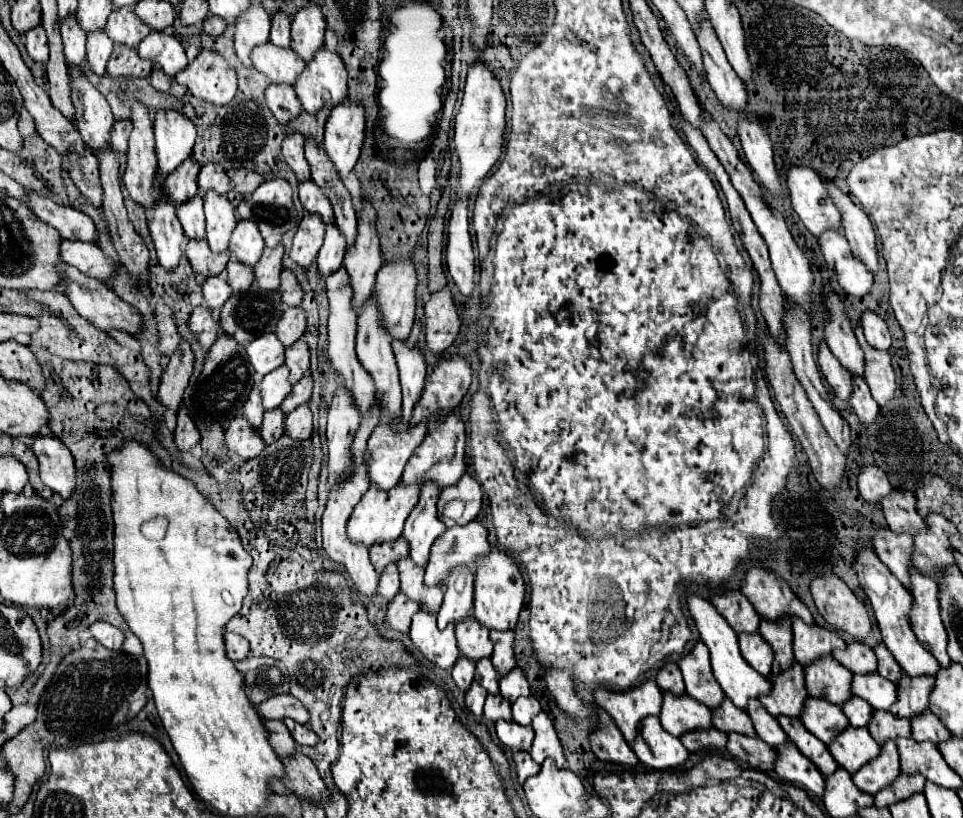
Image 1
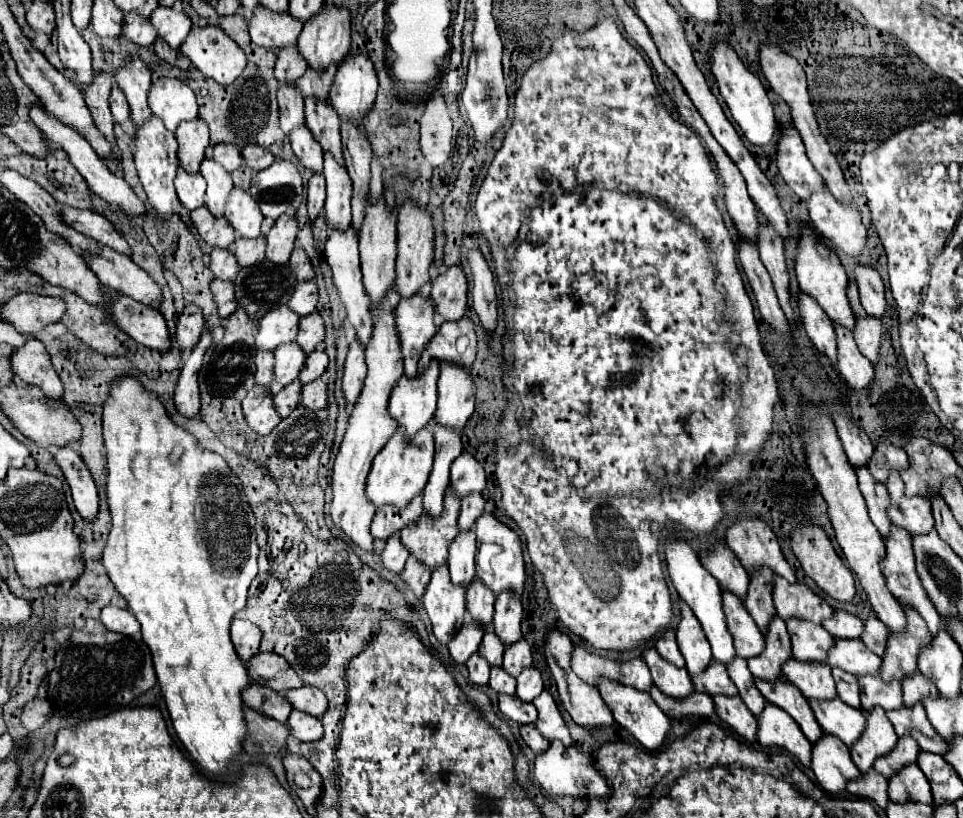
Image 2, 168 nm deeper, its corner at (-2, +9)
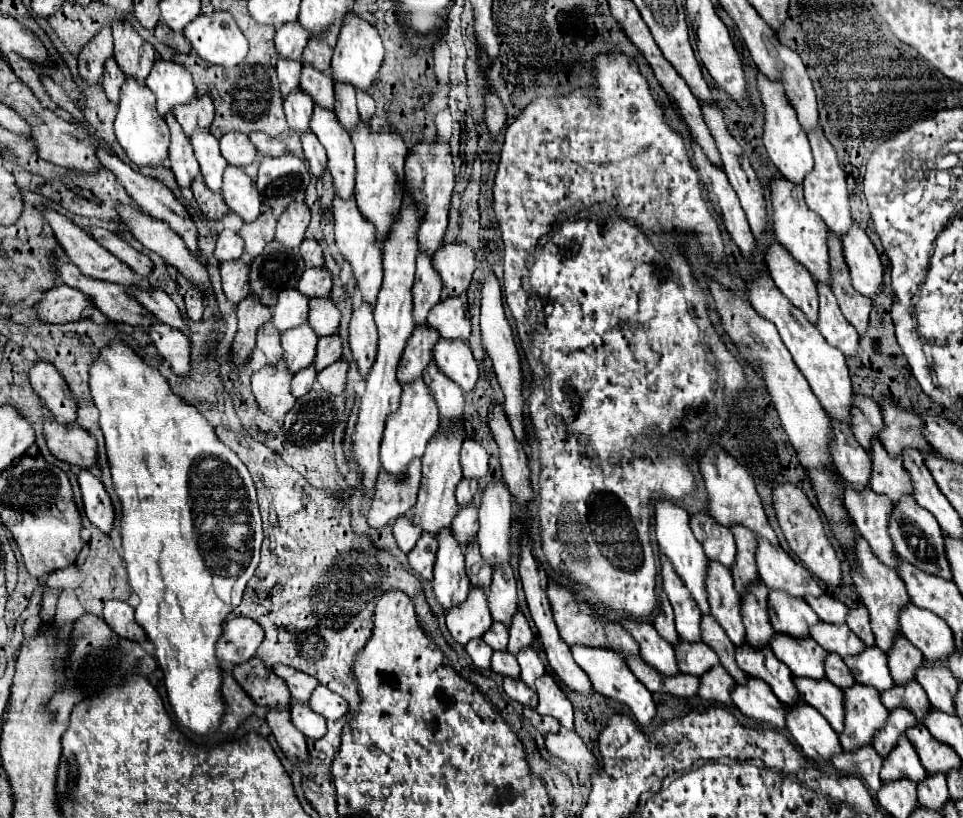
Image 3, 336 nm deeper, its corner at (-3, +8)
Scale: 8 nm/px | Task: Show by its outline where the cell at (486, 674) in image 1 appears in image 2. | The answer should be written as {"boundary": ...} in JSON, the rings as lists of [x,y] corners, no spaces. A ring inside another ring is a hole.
{"boundary":[[[487,632],[483,636],[483,642],[481,642],[477,654],[481,654],[489,662],[489,666],[501,666],[503,652],[505,652],[505,646],[501,644],[501,640],[493,632]]]}

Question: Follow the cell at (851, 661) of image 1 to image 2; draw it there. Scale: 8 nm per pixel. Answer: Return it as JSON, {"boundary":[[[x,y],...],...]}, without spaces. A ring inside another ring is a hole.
{"boundary":[[[837,610],[831,620],[823,622],[823,628],[829,630],[829,634],[833,634],[837,640],[861,640],[865,626],[857,616],[845,610]]]}

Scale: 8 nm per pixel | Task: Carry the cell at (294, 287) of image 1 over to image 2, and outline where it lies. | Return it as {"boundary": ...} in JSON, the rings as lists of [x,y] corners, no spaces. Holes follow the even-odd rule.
{"boundary":[[[303,248],[293,250],[291,260],[289,260],[289,266],[291,266],[291,270],[297,276],[297,282],[309,282],[309,280],[315,278],[313,266],[311,266],[311,262],[309,262],[309,258],[307,258],[307,254],[305,254]]]}

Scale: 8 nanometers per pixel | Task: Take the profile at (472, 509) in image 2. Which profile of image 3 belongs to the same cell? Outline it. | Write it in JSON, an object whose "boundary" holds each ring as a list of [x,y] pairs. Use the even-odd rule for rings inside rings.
{"boundary":[[[462,479],[462,483],[458,483],[458,491],[456,491],[456,501],[460,507],[468,505],[474,501],[476,495],[476,483],[472,479]]]}

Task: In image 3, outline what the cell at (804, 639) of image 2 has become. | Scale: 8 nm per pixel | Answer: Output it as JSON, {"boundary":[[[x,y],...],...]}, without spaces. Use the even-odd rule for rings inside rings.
{"boundary":[[[770,591],[770,623],[774,623],[774,631],[804,637],[818,621],[818,615],[804,599],[794,599],[786,591]]]}

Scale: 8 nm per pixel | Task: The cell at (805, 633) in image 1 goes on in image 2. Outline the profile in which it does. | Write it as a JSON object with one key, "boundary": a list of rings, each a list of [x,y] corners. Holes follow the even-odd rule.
{"boundary":[[[775,576],[775,590],[773,590],[773,602],[775,610],[781,620],[805,620],[805,622],[817,622],[823,624],[823,620],[833,616],[833,608],[819,598],[815,592],[811,592],[805,584],[789,584],[785,578]]]}

